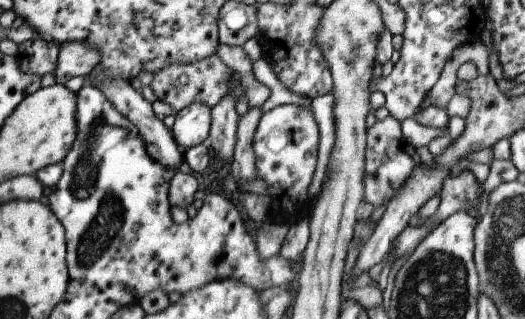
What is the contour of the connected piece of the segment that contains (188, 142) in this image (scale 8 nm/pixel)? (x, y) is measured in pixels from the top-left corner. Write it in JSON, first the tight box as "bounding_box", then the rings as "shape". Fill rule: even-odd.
{"bounding_box":[169,102,212,150],"shape":[[[194,102],[174,115],[174,123],[169,132],[175,143],[182,145],[185,150],[206,143],[212,118],[208,106]]]}

